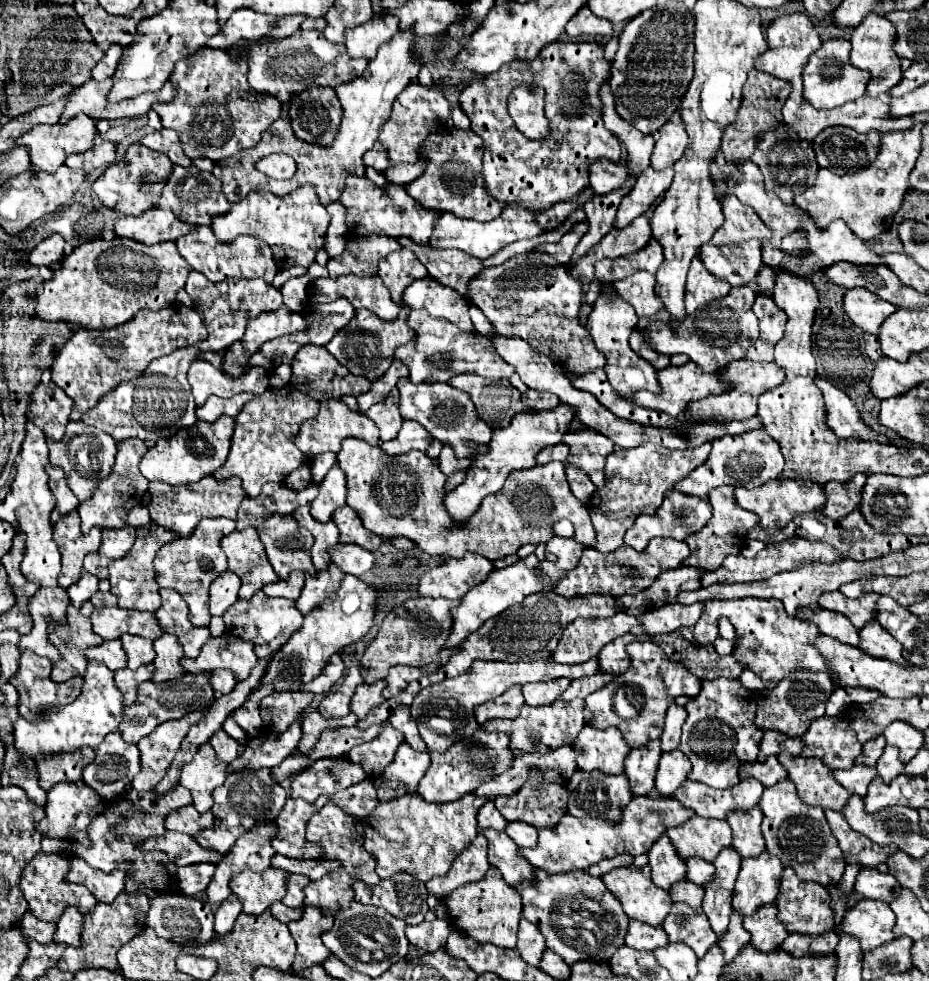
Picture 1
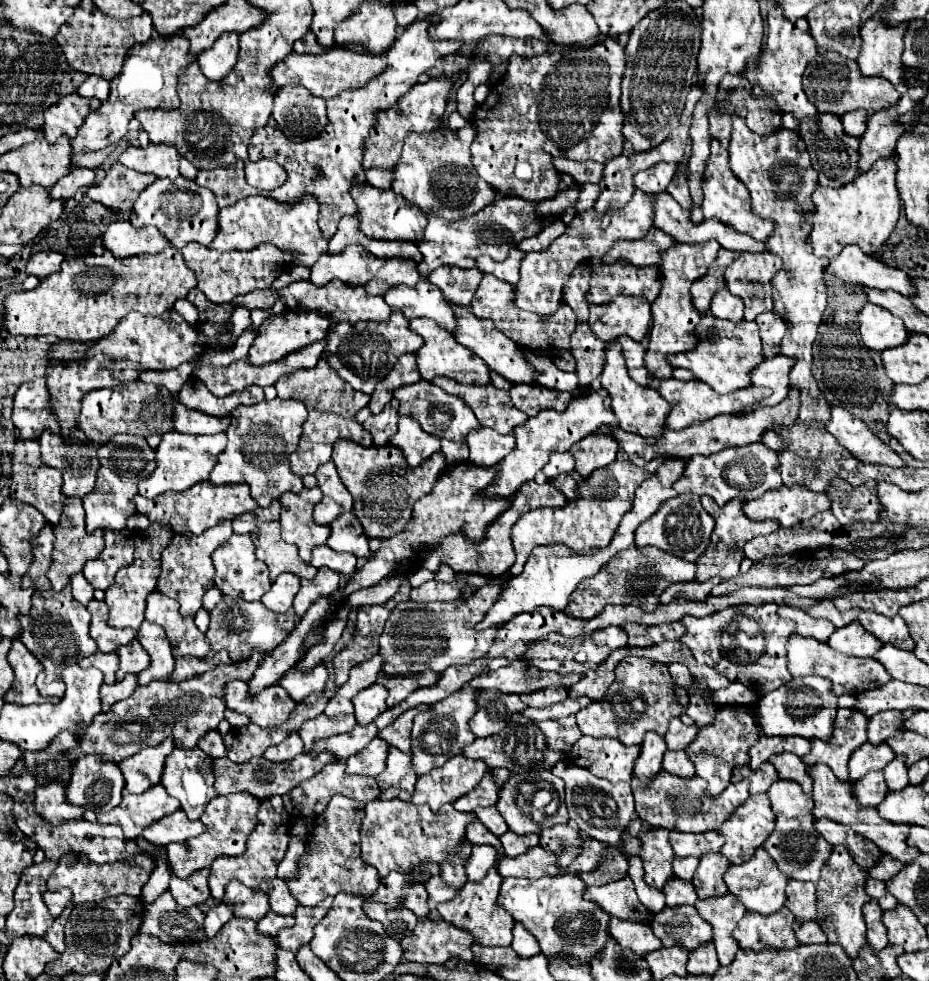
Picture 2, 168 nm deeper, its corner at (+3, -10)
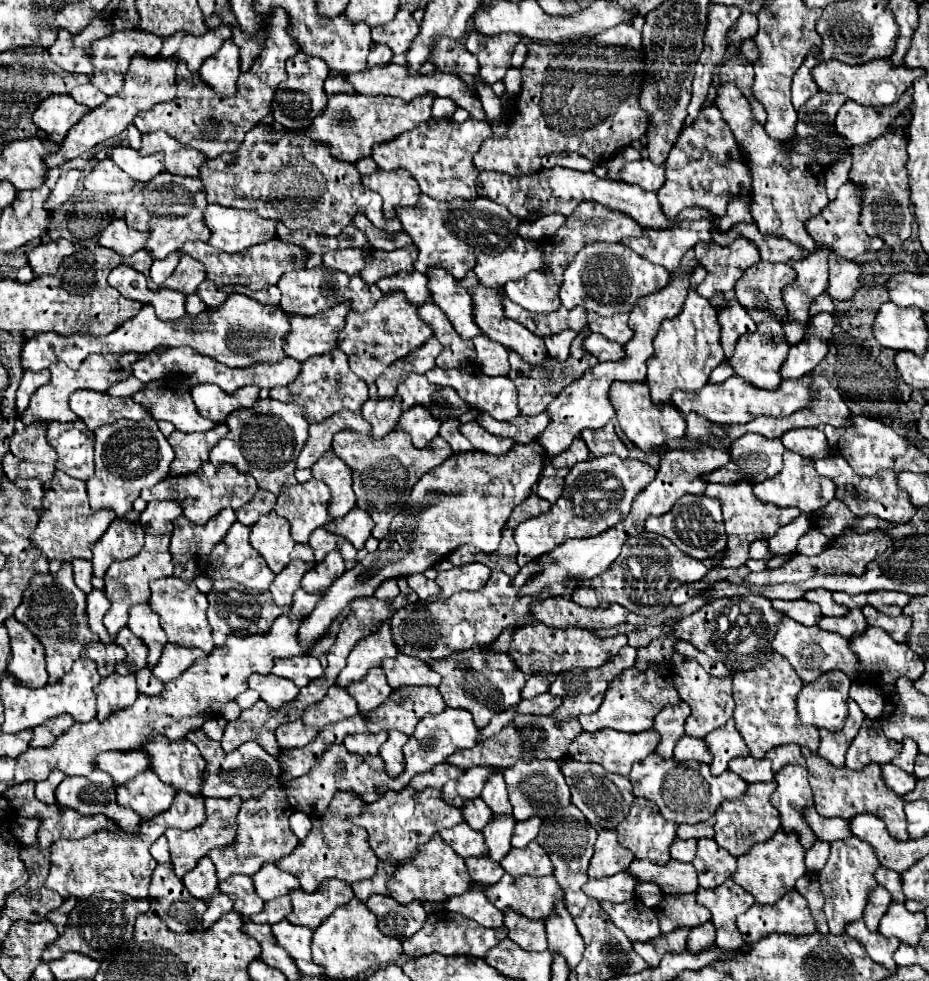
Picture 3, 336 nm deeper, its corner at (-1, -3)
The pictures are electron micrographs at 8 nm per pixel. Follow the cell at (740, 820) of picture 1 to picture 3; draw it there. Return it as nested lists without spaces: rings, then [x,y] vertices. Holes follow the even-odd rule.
[[[775,782],[751,784],[747,788],[745,796],[741,796],[741,800],[733,800],[729,804],[721,804],[721,808],[715,812],[715,818],[717,818],[715,842],[721,848],[731,852],[733,856],[741,856],[753,844],[769,840],[769,836],[773,836],[773,832],[777,832],[777,828],[781,828],[781,820],[777,816],[777,810],[769,804],[773,788],[775,788]]]

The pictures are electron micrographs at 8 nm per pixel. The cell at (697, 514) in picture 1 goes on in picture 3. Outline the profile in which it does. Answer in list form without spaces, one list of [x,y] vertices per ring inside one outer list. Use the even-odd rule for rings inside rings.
[[[685,494],[681,496],[665,516],[649,516],[645,522],[645,530],[653,534],[667,536],[681,552],[685,552],[691,558],[705,560],[713,558],[715,554],[725,550],[727,536],[725,536],[725,526],[721,518],[721,504],[713,498],[701,496],[701,494]]]

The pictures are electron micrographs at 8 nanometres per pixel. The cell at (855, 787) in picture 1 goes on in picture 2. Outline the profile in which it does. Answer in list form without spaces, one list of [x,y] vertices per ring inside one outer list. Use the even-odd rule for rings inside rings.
[[[871,771],[869,775],[865,775],[865,779],[859,779],[857,783],[853,783],[853,797],[861,805],[877,807],[881,803],[881,799],[885,799],[887,791],[889,791],[889,787],[887,787],[881,771]]]

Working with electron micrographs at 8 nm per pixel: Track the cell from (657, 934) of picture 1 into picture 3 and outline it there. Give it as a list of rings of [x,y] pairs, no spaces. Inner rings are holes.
[[[639,900],[623,904],[601,902],[601,906],[605,908],[613,924],[621,928],[633,942],[649,942],[661,934],[655,912],[643,906]]]

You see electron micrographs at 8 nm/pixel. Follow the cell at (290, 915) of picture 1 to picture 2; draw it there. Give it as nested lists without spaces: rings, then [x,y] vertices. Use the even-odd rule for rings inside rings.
[[[269,911],[269,913],[265,915],[265,919],[261,919],[261,921],[257,923],[257,931],[263,933],[263,935],[269,935],[269,937],[275,937],[279,929],[283,929],[283,927],[293,927],[293,923],[295,923],[293,915],[277,915],[277,913]]]

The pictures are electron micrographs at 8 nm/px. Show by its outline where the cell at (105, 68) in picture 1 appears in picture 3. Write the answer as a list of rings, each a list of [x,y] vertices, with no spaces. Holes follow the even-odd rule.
[[[87,82],[87,84],[81,84],[81,86],[75,86],[71,90],[71,96],[79,102],[79,104],[87,104],[91,108],[97,108],[99,104],[103,104],[107,100],[107,94],[103,94],[101,90],[97,90],[97,86],[93,82]]]

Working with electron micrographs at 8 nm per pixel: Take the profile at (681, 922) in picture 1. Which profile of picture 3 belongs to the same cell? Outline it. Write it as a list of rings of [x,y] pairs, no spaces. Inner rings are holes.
[[[677,894],[665,896],[659,906],[655,906],[659,926],[663,934],[669,934],[677,928],[697,928],[711,920],[711,912],[697,904],[695,894]]]

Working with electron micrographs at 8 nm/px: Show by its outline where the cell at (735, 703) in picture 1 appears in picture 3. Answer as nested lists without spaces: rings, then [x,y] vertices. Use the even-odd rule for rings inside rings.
[[[733,718],[723,728],[705,736],[705,744],[713,756],[713,762],[711,762],[713,776],[727,772],[729,760],[733,760],[737,756],[749,756],[749,748],[745,744],[745,740],[741,738],[741,732],[737,730]]]

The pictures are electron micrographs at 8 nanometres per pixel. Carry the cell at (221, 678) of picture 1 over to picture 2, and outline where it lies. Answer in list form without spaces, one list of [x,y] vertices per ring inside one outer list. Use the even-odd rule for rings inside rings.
[[[231,681],[225,685],[225,701],[229,709],[247,715],[259,727],[277,727],[295,709],[293,699],[281,685],[265,687],[259,695],[253,695],[245,681]]]

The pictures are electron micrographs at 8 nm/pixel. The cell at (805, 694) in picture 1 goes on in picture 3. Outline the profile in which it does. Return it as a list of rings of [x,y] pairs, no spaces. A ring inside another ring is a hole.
[[[829,670],[803,686],[797,694],[797,716],[803,724],[837,732],[847,720],[847,692],[851,680],[843,672]]]

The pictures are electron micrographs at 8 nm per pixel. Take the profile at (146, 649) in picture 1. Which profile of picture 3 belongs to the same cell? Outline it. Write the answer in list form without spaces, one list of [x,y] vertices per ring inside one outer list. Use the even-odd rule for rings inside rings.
[[[123,628],[117,634],[115,642],[121,648],[125,648],[125,652],[127,652],[127,658],[121,664],[117,664],[117,668],[115,668],[117,674],[135,674],[137,670],[147,666],[147,644],[141,638],[133,636],[133,632],[129,632],[129,628]]]

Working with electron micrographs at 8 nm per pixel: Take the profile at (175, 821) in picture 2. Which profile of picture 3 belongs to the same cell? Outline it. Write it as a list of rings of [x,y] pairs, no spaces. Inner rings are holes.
[[[177,792],[171,808],[155,816],[153,820],[140,820],[140,828],[136,834],[127,832],[99,832],[81,840],[59,840],[51,846],[51,868],[45,886],[59,892],[63,898],[87,898],[95,892],[103,892],[107,888],[119,890],[131,898],[147,898],[151,874],[157,866],[155,858],[150,854],[150,847],[165,834],[167,828],[185,828],[193,830],[205,822],[203,796],[193,800],[193,796],[185,796],[185,792]]]

